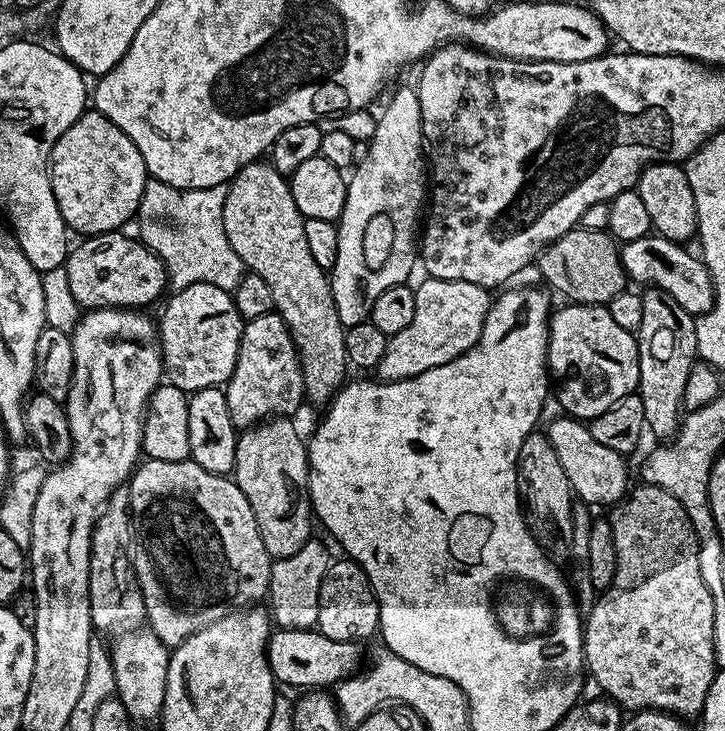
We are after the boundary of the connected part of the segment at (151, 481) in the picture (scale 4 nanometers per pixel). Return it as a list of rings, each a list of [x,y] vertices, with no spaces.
[[[190,458],[178,462],[158,462],[145,459],[132,473],[127,490],[128,506],[132,518],[132,569],[136,572],[136,581],[144,599],[147,627],[152,629],[152,633],[162,643],[169,646],[178,645],[186,638],[190,638],[190,634],[208,626],[210,622],[216,622],[218,618],[228,615],[233,610],[243,610],[255,605],[260,602],[260,599],[263,601],[267,597],[270,570],[274,561],[269,556],[266,546],[262,546],[262,534],[258,534],[258,522],[254,518],[254,510],[250,510],[250,502],[246,502],[246,494],[242,494],[235,479],[210,474],[210,470],[202,470],[202,466],[198,466],[198,462],[194,462]]]

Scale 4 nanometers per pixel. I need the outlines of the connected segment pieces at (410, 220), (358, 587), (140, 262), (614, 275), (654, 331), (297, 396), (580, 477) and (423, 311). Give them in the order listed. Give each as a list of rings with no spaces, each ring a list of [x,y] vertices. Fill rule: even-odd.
[[[415,87],[400,88],[389,98],[384,113],[376,120],[376,129],[368,144],[368,156],[359,161],[351,173],[346,206],[338,221],[338,258],[330,270],[330,279],[334,306],[345,328],[365,323],[366,318],[372,315],[378,294],[390,290],[390,286],[405,283],[410,277],[411,267],[418,260],[418,225],[426,208],[425,152],[422,106],[418,106],[418,94]]]
[[[340,558],[340,561],[329,563],[328,572],[322,578],[320,587],[320,605],[316,628],[326,638],[334,638],[334,642],[365,642],[380,631],[380,607],[372,584],[364,571],[353,560]]]
[[[124,230],[99,232],[97,236],[81,239],[81,244],[69,251],[64,269],[66,278],[70,278],[70,294],[74,294],[81,309],[144,310],[147,304],[165,295],[169,287],[166,266],[141,239],[135,235],[127,236],[126,233]]]
[[[578,226],[568,231],[540,252],[536,259],[537,266],[541,276],[571,303],[603,307],[628,286],[617,241],[603,230]]]
[[[649,287],[642,295],[642,326],[634,334],[638,346],[638,370],[640,371],[640,387],[638,395],[642,398],[644,422],[649,433],[657,436],[657,441],[667,442],[676,434],[682,419],[683,394],[686,378],[690,375],[692,365],[698,360],[696,350],[696,317],[690,315],[670,294],[658,288]]]
[[[275,310],[245,323],[238,346],[238,362],[224,393],[226,406],[230,406],[230,418],[237,430],[251,428],[262,420],[295,417],[300,403],[305,403],[302,366],[294,338]]]
[[[560,414],[557,420],[549,422],[546,435],[550,446],[554,446],[554,454],[558,454],[558,462],[562,462],[562,470],[566,470],[572,495],[577,501],[589,506],[611,506],[628,495],[629,461],[622,454],[618,454],[618,450],[610,450],[607,446],[602,446],[602,442],[594,442],[594,434],[590,434],[585,421]]]
[[[424,278],[414,291],[414,319],[406,330],[398,330],[398,334],[388,338],[386,354],[382,354],[382,362],[374,369],[381,381],[414,378],[466,354],[478,342],[486,314],[492,309],[489,289],[474,282]]]

